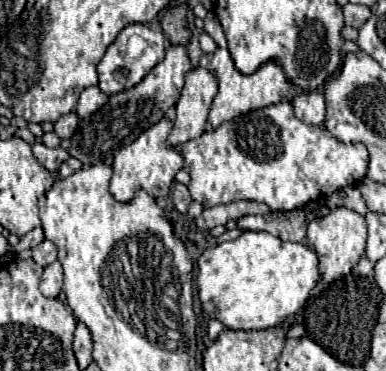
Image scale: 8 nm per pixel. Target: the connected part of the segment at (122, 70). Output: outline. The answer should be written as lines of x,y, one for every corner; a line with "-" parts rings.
128,24
118,38
108,46
104,58
98,64
98,86
104,94
112,96
122,90
134,88
162,58
166,50
166,40
162,32
150,30
146,24

